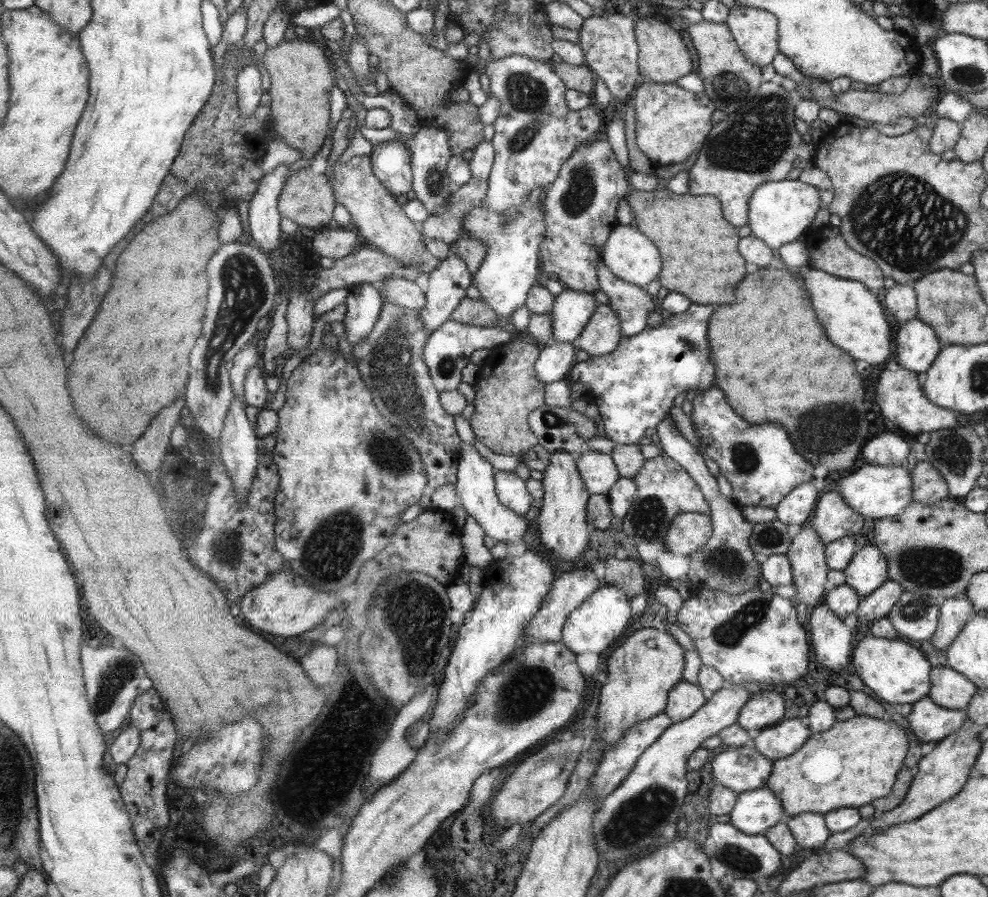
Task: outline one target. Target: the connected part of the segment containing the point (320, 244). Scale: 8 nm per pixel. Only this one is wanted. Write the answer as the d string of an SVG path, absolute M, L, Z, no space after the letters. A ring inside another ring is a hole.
M335 227L315 234L311 246L315 254L336 261L353 253L361 244L360 237L352 231Z

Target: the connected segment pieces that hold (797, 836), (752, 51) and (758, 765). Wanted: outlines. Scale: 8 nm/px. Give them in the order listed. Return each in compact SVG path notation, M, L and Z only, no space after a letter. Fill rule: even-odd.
M801 813L785 817L783 820L787 823L796 844L807 852L821 849L827 837L830 836L821 814Z
M735 4L725 22L741 55L755 66L772 64L777 55L777 19L769 11Z
M750 745L720 752L711 764L715 782L725 785L735 794L763 787L772 769L772 761ZM741 754L747 762L741 762Z

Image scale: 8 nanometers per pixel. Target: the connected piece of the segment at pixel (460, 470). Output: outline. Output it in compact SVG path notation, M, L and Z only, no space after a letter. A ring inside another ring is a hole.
M460 442L460 453L457 455L456 495L465 512L472 516L485 536L495 538L499 542L513 542L525 535L527 524L523 516L518 516L501 503L496 492L493 492L493 468L491 464L477 454L473 445Z

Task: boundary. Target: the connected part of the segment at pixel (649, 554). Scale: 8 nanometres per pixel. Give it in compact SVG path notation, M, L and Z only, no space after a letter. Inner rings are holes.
M666 455L655 456L644 460L643 466L632 478L636 491L626 515L621 518L622 532L633 539L634 557L639 562L656 564L655 557L664 551L663 538L672 525L672 518L679 513L710 514L708 503L696 481L679 463L675 463Z

